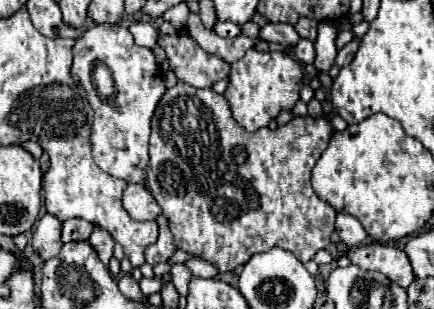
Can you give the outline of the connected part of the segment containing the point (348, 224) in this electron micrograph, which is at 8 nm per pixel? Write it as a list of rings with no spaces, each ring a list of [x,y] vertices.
[[[338,213],[336,217],[336,233],[340,235],[342,243],[346,243],[348,247],[356,247],[360,243],[366,241],[366,231],[362,227],[362,223],[352,217],[350,213]]]

